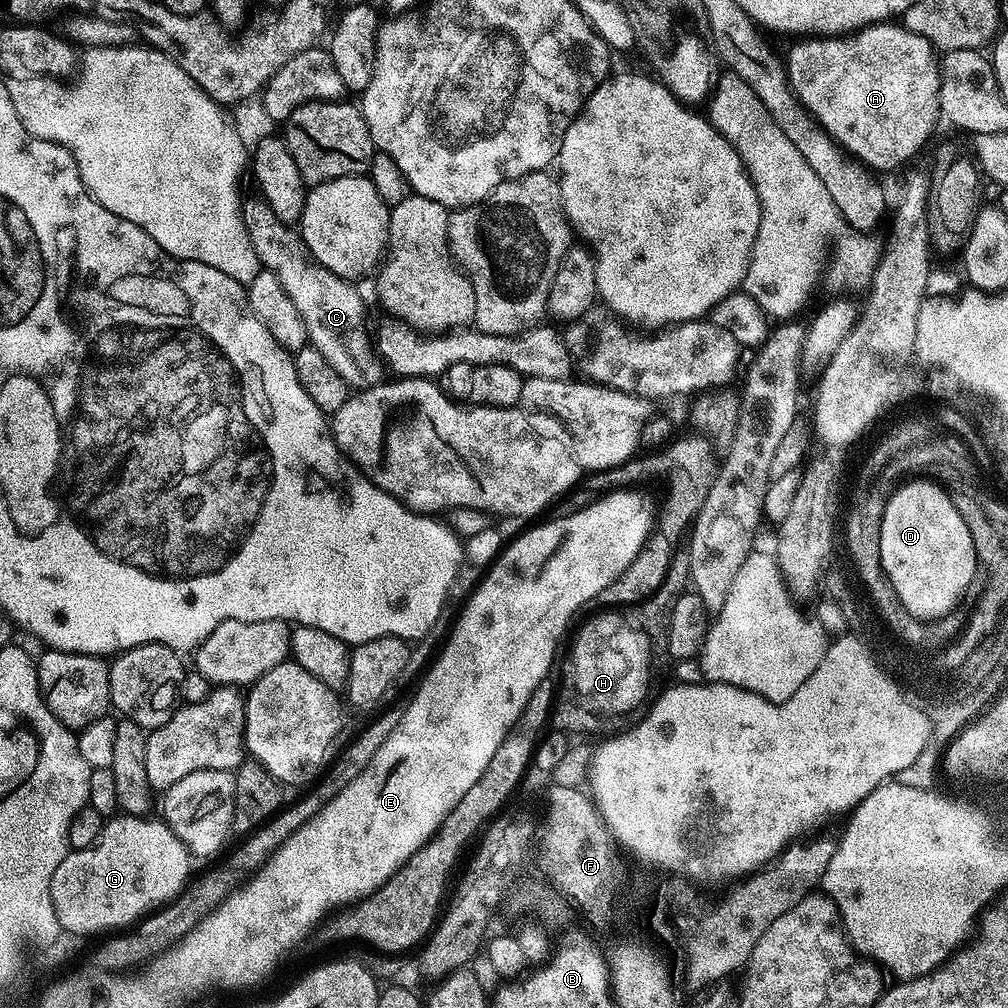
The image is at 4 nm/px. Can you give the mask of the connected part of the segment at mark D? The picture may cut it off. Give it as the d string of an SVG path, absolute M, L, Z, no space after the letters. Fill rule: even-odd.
M908 478L900 484L884 519L883 552L888 572L892 572L896 587L904 597L900 605L910 615L919 618L935 618L955 609L960 604L960 595L971 586L972 579L978 576L974 542L971 541L966 523L954 502L943 493L941 485L931 478Z

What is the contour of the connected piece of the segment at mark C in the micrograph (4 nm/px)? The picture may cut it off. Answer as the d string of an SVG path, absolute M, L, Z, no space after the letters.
M263 198L255 199L245 199L241 203L240 209L242 210L242 222L246 226L246 234L250 234L250 246L254 246L254 254L258 254L261 269L265 272L273 272L282 282L282 286L290 294L290 300L294 302L294 306L298 306L298 310L306 322L308 344L319 350L323 357L330 362L330 366L334 366L334 370L338 370L341 381L345 385L353 384L353 389L356 390L371 388L381 379L382 368L374 357L374 348L369 337L368 340L365 337L364 300L356 293L357 285L326 270L326 266L322 266L314 258L314 254L310 254L299 231L293 225L282 222L282 218L278 218L278 214L274 214L274 210L270 210L270 206Z

